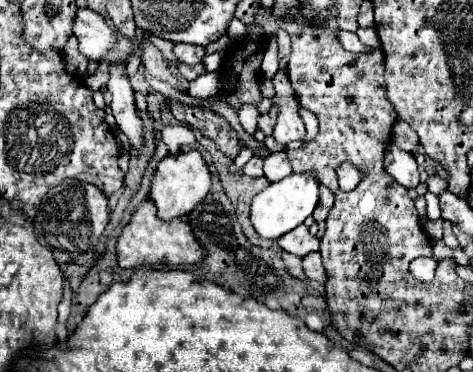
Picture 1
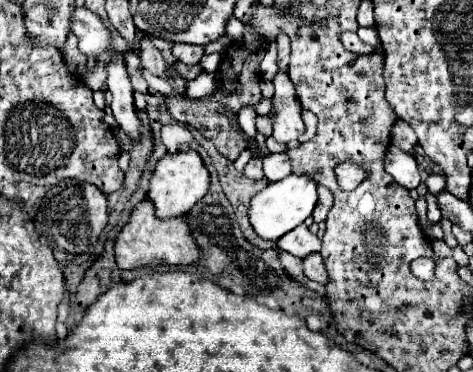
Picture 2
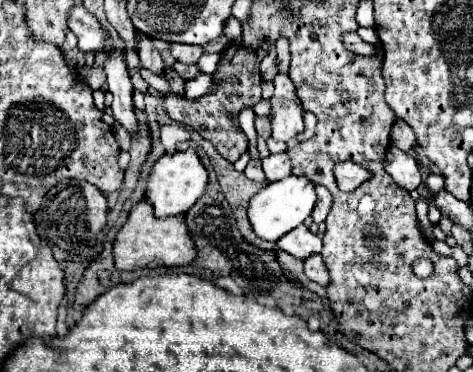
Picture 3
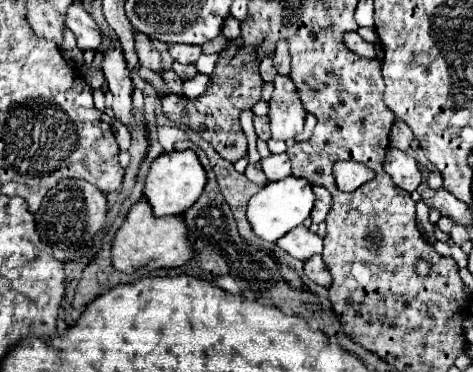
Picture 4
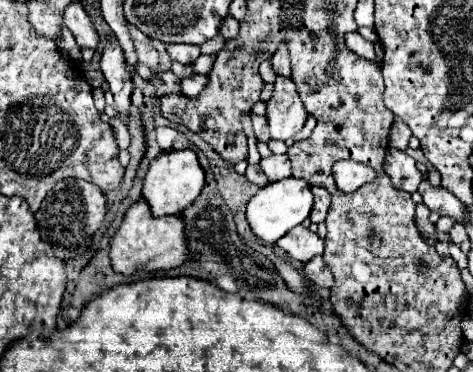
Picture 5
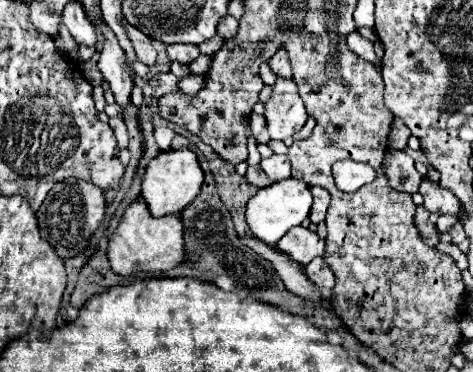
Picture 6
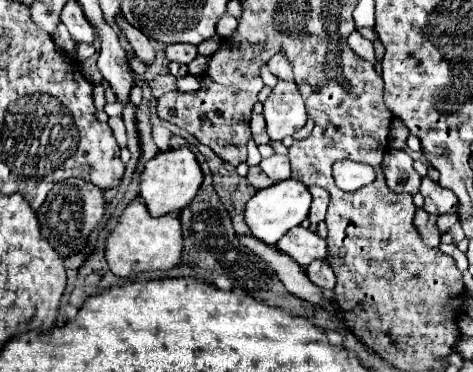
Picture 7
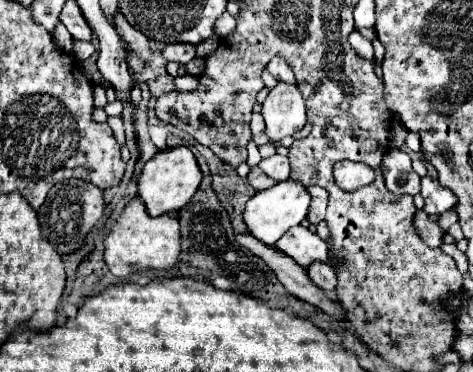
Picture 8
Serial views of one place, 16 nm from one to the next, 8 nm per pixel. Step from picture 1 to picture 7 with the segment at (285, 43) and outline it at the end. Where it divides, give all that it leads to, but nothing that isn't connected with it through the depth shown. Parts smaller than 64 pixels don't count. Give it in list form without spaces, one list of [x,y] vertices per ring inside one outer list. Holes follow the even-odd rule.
[[[276,54],[270,62],[268,62],[268,70],[280,78],[280,80],[288,80],[288,82],[294,82],[294,74],[292,74],[292,68],[288,64],[288,60],[282,56],[282,54]]]

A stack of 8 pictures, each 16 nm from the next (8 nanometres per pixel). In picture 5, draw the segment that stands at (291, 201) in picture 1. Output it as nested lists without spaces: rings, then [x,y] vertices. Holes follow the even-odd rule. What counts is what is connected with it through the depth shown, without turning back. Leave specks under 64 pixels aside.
[[[290,176],[290,178],[272,182],[272,184],[260,188],[258,194],[254,194],[248,202],[246,220],[252,228],[252,232],[256,234],[256,238],[260,238],[266,244],[276,244],[288,230],[302,224],[310,216],[312,202],[314,202],[314,196],[310,192],[310,184]]]

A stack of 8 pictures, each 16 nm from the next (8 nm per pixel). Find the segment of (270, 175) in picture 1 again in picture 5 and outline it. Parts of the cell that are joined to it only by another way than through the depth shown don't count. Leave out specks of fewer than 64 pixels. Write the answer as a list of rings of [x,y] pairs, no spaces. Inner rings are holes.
[[[272,154],[270,158],[260,160],[260,168],[272,182],[278,182],[278,180],[284,180],[290,176],[290,160],[286,154],[282,154],[282,156]]]

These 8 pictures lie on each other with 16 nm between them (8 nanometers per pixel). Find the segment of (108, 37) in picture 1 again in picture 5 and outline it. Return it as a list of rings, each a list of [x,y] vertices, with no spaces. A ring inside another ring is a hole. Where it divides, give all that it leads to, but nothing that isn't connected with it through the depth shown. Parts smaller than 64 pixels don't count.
[[[80,2],[68,4],[68,8],[64,10],[64,24],[74,34],[78,46],[84,46],[84,48],[98,46],[96,24],[92,22],[92,18],[88,16],[88,12],[84,10],[84,6]]]

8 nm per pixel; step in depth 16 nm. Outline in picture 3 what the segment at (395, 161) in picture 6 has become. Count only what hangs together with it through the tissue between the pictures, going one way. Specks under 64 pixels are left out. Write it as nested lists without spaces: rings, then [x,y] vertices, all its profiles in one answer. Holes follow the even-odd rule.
[[[388,150],[386,152],[386,160],[384,160],[384,170],[392,176],[392,180],[396,184],[400,184],[400,188],[412,192],[418,188],[418,184],[422,182],[420,178],[420,170],[416,166],[416,160],[410,158],[406,152],[402,150]]]

